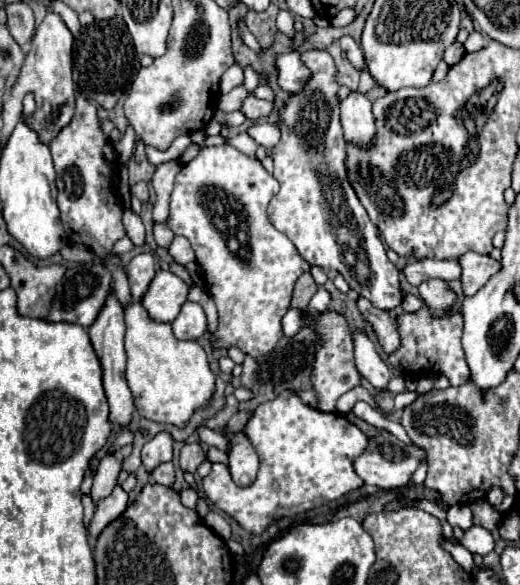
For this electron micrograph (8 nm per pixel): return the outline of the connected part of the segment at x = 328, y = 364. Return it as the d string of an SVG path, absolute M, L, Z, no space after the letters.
M337 312L321 314L315 318L305 316L303 322L311 324L313 328L319 328L319 332L323 332L323 348L319 350L319 356L315 356L315 368L311 372L311 382L313 382L315 392L319 394L319 410L335 412L337 398L361 384L361 376L359 376L359 372L355 368L355 360L353 360L353 338L349 334L345 316L339 316Z

